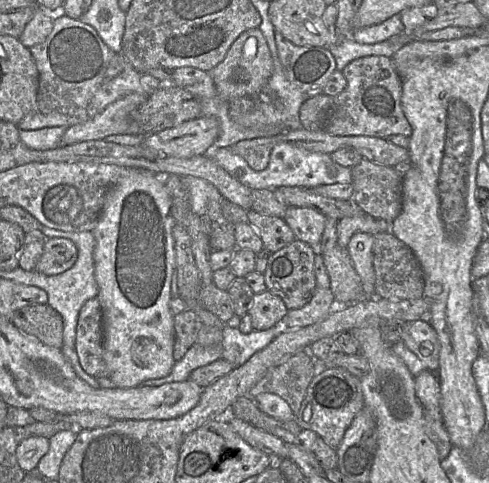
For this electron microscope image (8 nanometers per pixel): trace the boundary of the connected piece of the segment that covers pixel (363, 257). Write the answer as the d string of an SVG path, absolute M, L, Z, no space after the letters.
M355 233L348 245L347 251L353 266L359 275L366 299L375 298L375 271L373 267L374 236L369 233Z

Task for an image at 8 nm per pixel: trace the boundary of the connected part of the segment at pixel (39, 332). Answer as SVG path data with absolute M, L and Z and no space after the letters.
M34 304L15 311L9 320L21 332L41 343L61 349L63 319L49 304Z

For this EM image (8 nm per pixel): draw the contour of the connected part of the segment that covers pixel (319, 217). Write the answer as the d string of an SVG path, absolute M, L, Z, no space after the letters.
M287 207L283 217L296 239L303 241L315 250L321 243L326 217L310 208Z

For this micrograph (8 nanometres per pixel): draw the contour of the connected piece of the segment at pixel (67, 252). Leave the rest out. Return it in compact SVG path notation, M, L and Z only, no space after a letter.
M49 238L35 271L47 276L61 274L75 264L77 255L77 248L70 240Z

